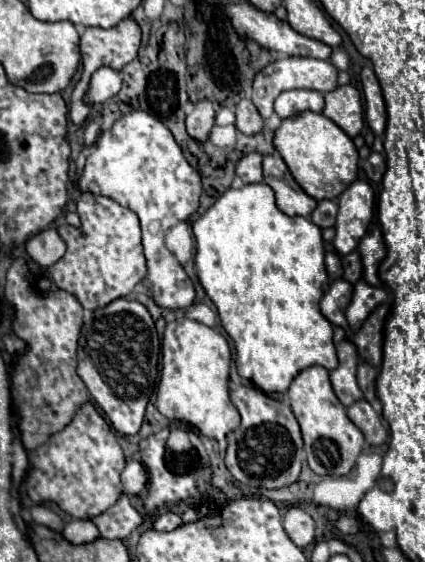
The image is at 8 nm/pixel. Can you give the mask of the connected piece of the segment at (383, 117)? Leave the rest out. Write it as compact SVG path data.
M365 67L361 71L361 83L365 93L365 119L375 135L383 135L387 125L387 111L385 111L385 101L383 101L379 81L371 71L371 67Z

